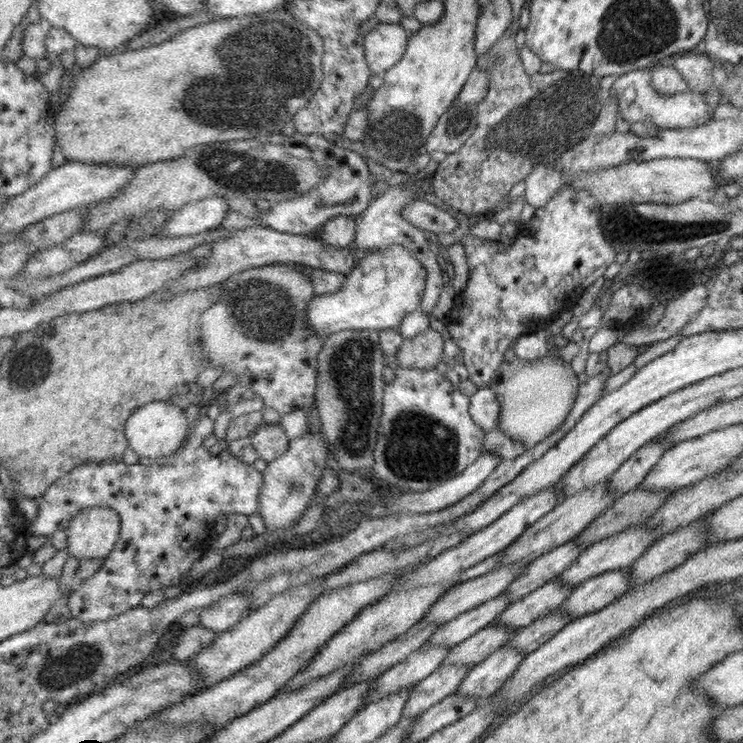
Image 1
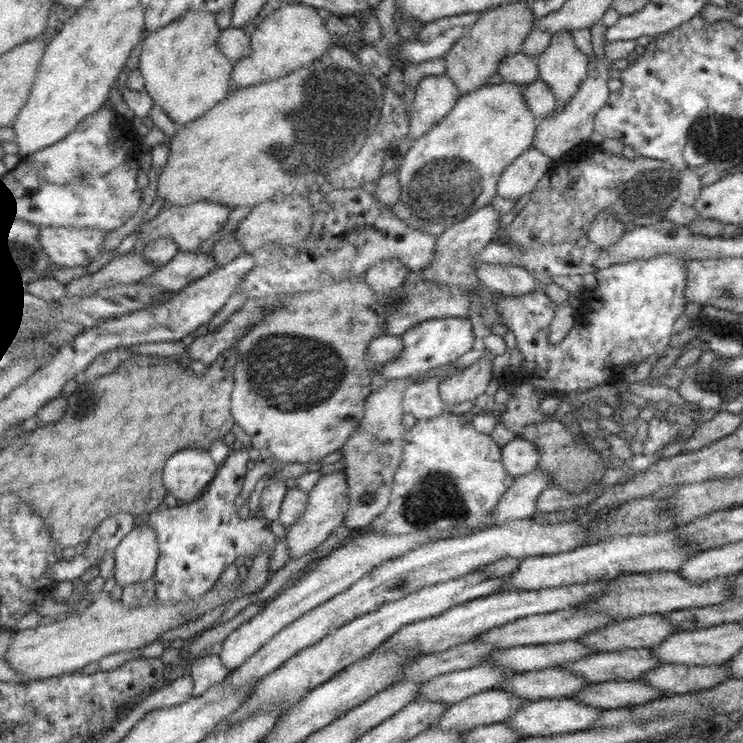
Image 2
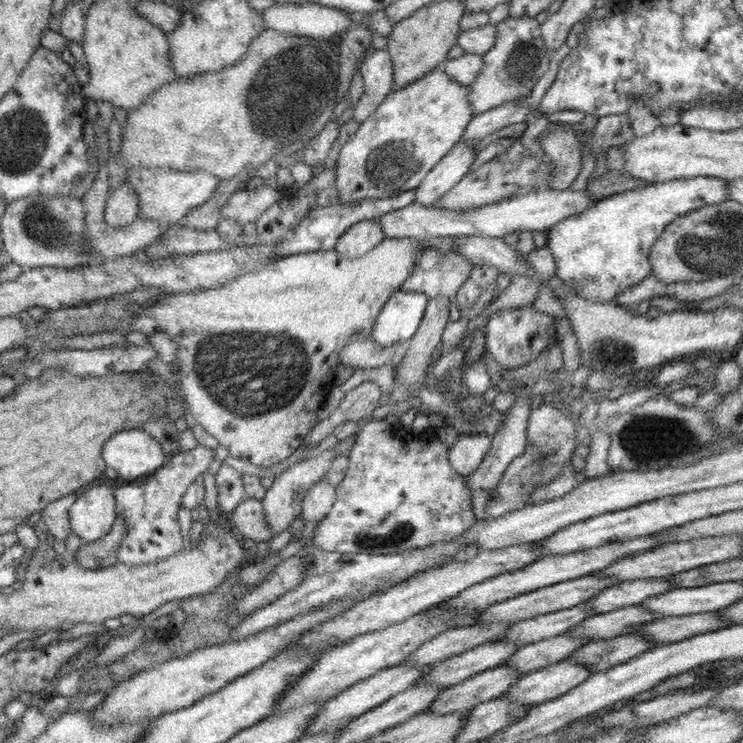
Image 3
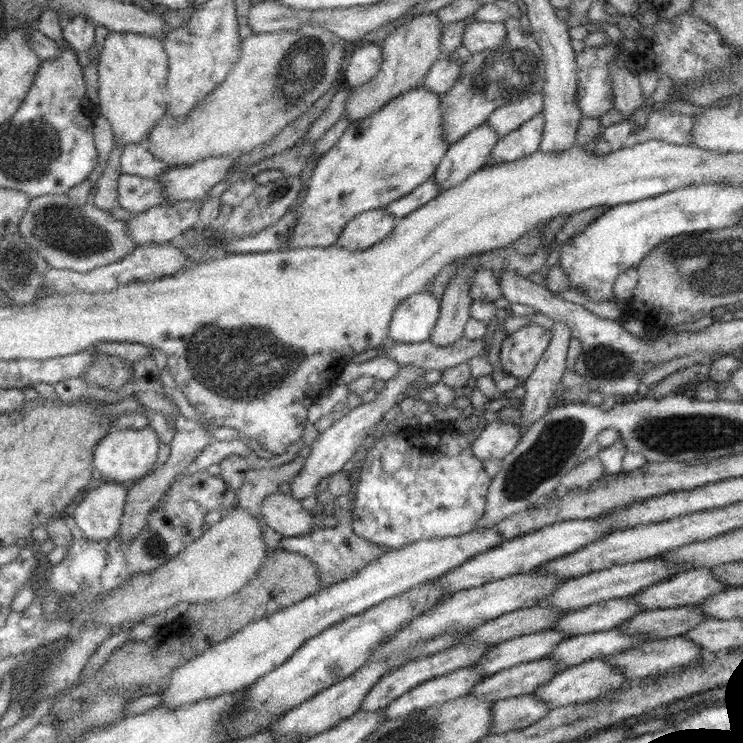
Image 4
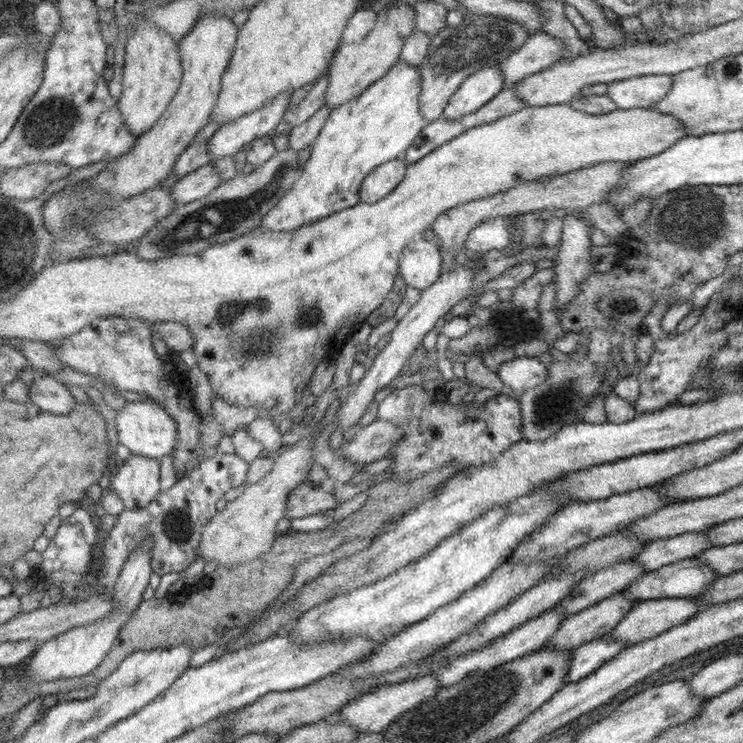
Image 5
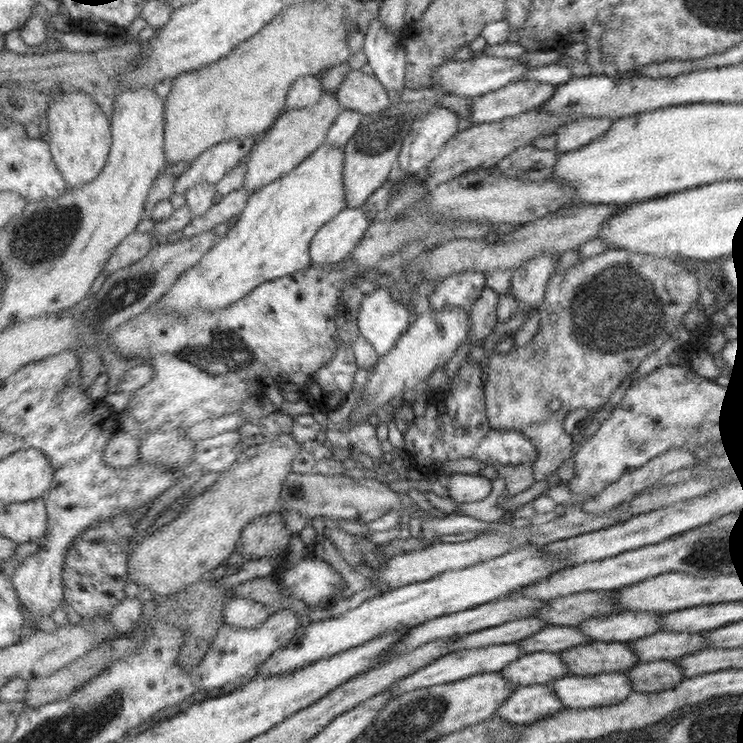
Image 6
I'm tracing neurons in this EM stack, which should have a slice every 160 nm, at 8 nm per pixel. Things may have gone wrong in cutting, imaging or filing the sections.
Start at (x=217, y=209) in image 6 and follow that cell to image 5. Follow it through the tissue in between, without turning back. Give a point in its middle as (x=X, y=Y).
(x=303, y=134)

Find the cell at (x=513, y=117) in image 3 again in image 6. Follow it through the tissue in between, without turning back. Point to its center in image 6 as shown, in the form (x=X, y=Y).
(x=519, y=97)

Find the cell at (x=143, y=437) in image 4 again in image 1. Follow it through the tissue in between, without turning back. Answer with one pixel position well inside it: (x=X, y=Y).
(x=157, y=430)

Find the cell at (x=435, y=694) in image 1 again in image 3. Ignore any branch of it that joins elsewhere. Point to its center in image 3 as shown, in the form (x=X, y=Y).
(x=491, y=684)

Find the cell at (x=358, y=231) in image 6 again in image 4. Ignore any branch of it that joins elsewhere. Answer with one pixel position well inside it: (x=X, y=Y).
(x=370, y=228)

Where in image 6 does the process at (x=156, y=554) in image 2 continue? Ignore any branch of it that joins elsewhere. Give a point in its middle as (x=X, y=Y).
(x=27, y=522)

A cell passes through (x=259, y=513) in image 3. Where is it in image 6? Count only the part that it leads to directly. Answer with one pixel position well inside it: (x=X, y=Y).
(x=263, y=536)

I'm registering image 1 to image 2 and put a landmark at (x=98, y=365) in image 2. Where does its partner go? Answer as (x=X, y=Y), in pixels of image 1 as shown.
(x=36, y=333)

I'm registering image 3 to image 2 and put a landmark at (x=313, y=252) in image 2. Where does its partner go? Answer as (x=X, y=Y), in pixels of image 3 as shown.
(x=282, y=240)

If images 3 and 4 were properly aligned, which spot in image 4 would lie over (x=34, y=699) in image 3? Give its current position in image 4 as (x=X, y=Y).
(x=32, y=722)

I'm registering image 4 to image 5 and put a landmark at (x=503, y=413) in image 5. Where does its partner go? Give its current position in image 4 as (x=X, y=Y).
(x=482, y=479)

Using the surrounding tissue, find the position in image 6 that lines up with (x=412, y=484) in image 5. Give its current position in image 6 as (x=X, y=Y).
(x=347, y=552)

